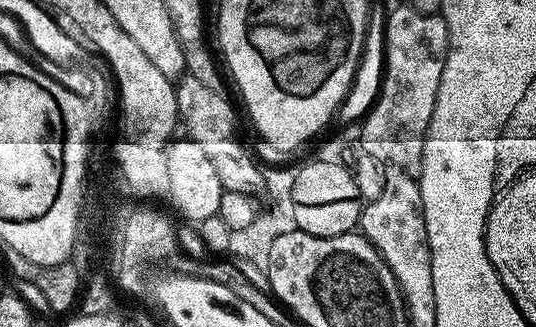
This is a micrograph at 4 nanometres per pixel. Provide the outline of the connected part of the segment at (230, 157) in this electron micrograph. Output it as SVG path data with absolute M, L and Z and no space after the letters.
M191 75L181 76L175 91L176 111L182 118L183 128L184 125L188 128L187 136L202 143L218 171L220 183L225 190L259 194L264 189L261 166L256 166L256 161L248 154L247 147L236 138L236 109L224 98L225 94L206 87L206 83Z

